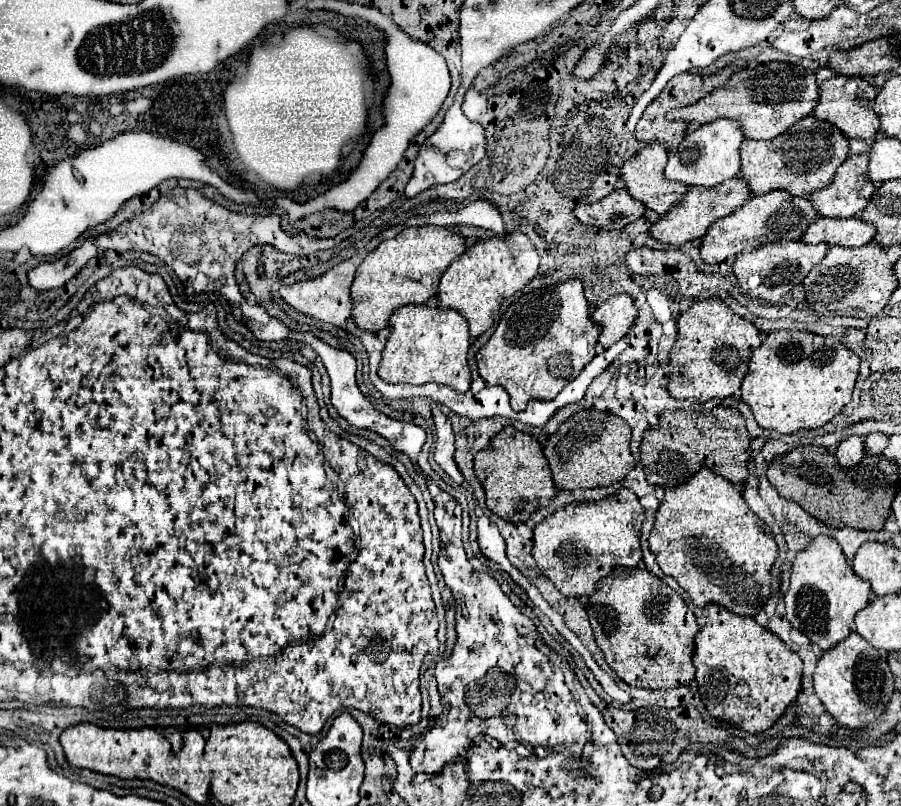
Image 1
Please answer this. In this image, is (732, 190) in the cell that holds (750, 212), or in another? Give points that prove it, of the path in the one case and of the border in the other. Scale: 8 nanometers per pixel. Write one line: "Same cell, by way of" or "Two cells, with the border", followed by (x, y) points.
Two cells, with the border (699, 241), (703, 239), (708, 228), (711, 228), (714, 222), (729, 216), (738, 208), (744, 206), (753, 195)

